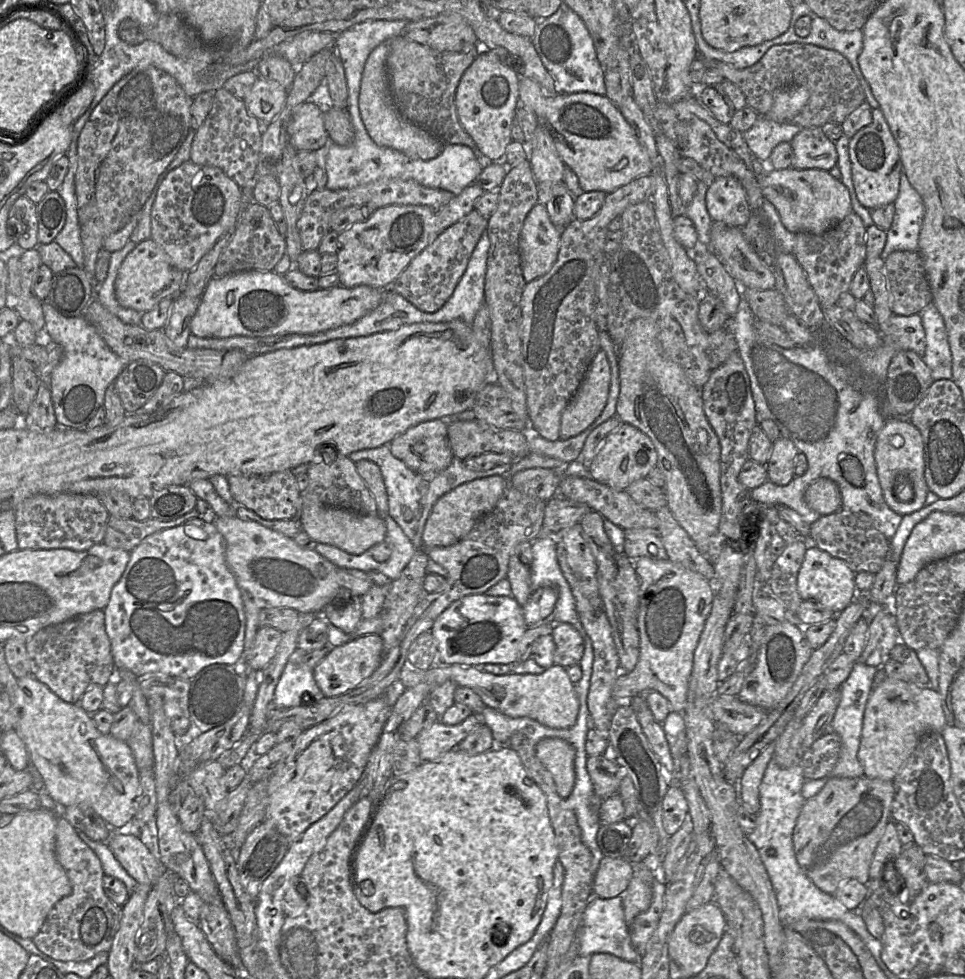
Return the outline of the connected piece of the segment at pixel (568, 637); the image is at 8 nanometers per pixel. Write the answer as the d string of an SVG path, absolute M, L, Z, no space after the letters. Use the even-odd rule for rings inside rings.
M564 622L555 623L551 636L555 643L555 665L568 668L580 662L584 652L584 641L574 626Z

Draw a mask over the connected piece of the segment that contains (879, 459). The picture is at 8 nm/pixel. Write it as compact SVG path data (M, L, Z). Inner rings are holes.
M888 418L876 440L874 458L877 476L881 486L883 498L889 508L895 513L906 516L925 506L925 499L929 491L924 477L924 444L920 431L908 418ZM910 480L913 496L899 500L894 496L895 481Z

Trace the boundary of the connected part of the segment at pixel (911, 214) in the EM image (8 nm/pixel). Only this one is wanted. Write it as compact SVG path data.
M903 171L900 176L899 194L893 205L895 208L893 222L886 232L886 244L880 255L883 261L895 251L918 251L925 206Z

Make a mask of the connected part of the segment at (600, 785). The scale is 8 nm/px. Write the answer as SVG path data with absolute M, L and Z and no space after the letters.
M604 755L587 757L586 768L594 792L600 799L619 794L620 784L626 776L622 767Z

